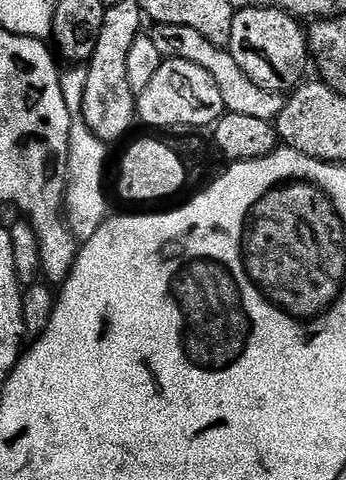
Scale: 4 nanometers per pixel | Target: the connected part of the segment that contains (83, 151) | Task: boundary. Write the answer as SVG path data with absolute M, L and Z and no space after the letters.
M70 68L62 74L62 91L64 104L70 105L70 154L66 158L64 174L66 188L64 191L64 217L69 225L70 233L75 239L85 240L92 237L102 227L108 217L106 211L106 194L102 191L102 177L106 174L107 143L100 141L88 128L88 124L81 114L84 104L84 88L86 87L86 71L82 68Z

